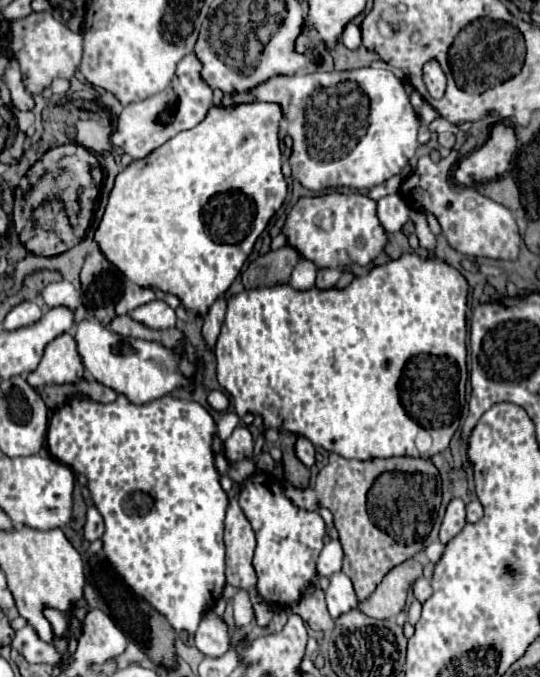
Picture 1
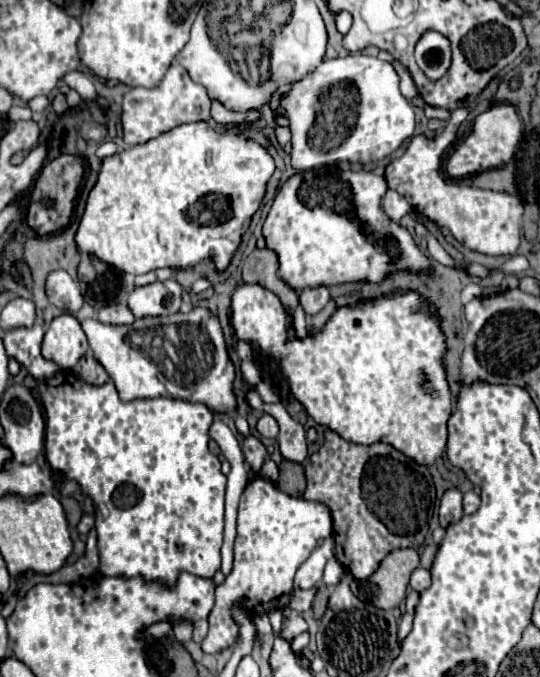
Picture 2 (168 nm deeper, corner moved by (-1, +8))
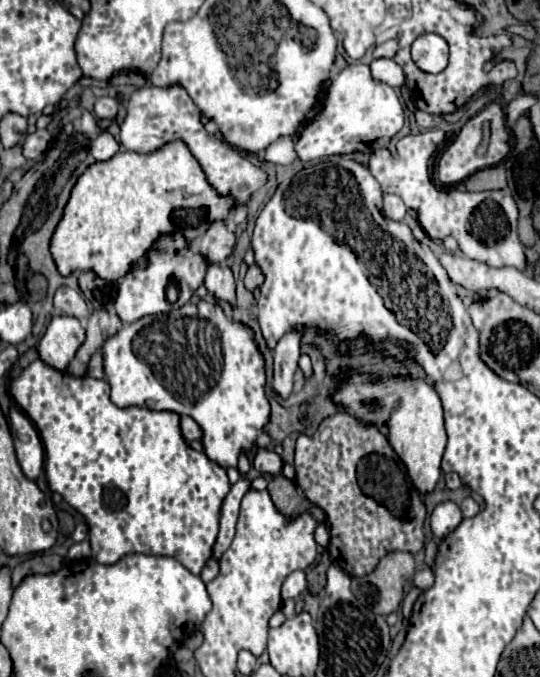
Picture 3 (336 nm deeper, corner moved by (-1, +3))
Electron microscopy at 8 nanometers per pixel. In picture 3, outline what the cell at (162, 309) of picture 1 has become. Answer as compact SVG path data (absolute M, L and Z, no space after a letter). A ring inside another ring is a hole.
M160 235L160 239L148 249L144 259L132 263L132 271L128 271L128 275L124 275L124 279L118 281L118 293L114 299L118 317L122 319L122 323L134 323L144 315L168 313L172 309L182 307L192 299L194 291L204 283L206 269L208 261L200 253L192 251L184 235ZM170 283L178 287L176 303L170 303L166 297L166 289Z

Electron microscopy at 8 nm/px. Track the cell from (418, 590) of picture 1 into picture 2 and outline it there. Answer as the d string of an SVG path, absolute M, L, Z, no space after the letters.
M416 568L416 570L412 572L410 586L412 586L416 592L424 592L424 590L430 586L430 572L424 570L424 568Z

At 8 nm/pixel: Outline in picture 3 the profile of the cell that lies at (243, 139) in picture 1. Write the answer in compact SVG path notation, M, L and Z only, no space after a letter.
M182 141L166 143L148 155L118 151L112 159L94 163L80 175L64 207L64 215L52 235L50 251L60 275L64 277L74 269L92 269L102 279L116 281L130 271L134 261L144 257L144 253L162 233L182 233L188 241L192 241L194 237L202 235L212 221L224 219L230 207L234 207L234 201L230 197L220 197L208 185L198 161Z

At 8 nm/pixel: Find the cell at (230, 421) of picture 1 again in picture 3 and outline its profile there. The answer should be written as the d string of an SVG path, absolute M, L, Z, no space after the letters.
M186 415L180 417L180 431L184 435L184 441L188 441L188 443L190 441L200 441L200 437L202 437L202 431L200 431L198 423L192 417L186 417Z

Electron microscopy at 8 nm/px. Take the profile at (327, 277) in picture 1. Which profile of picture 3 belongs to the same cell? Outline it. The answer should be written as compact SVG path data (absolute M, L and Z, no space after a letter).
M286 333L274 347L274 379L272 387L282 397L288 399L292 393L294 375L298 371L300 357L300 337L302 333Z

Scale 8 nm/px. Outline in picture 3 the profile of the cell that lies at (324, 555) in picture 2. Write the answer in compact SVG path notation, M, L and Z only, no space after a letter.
M294 571L282 583L282 599L294 599L306 589L306 575L302 571Z

